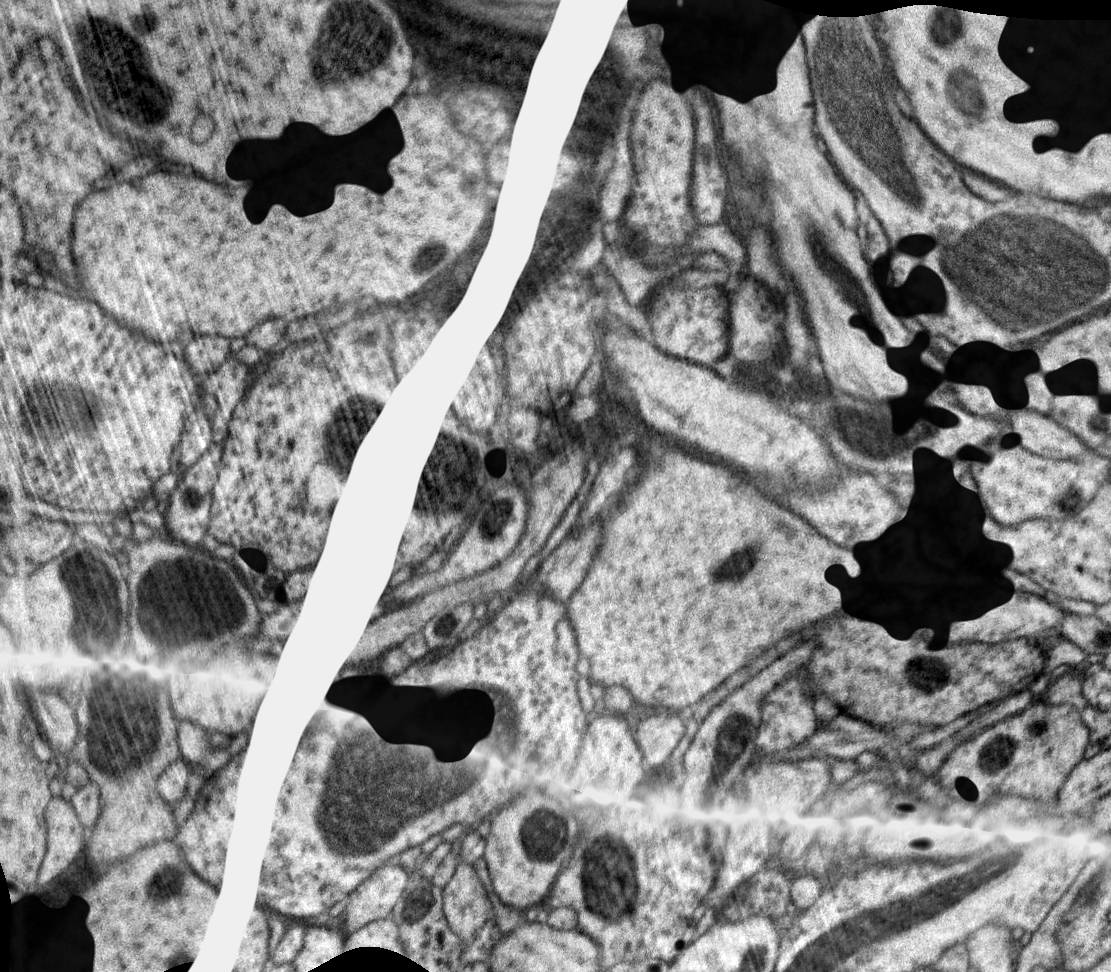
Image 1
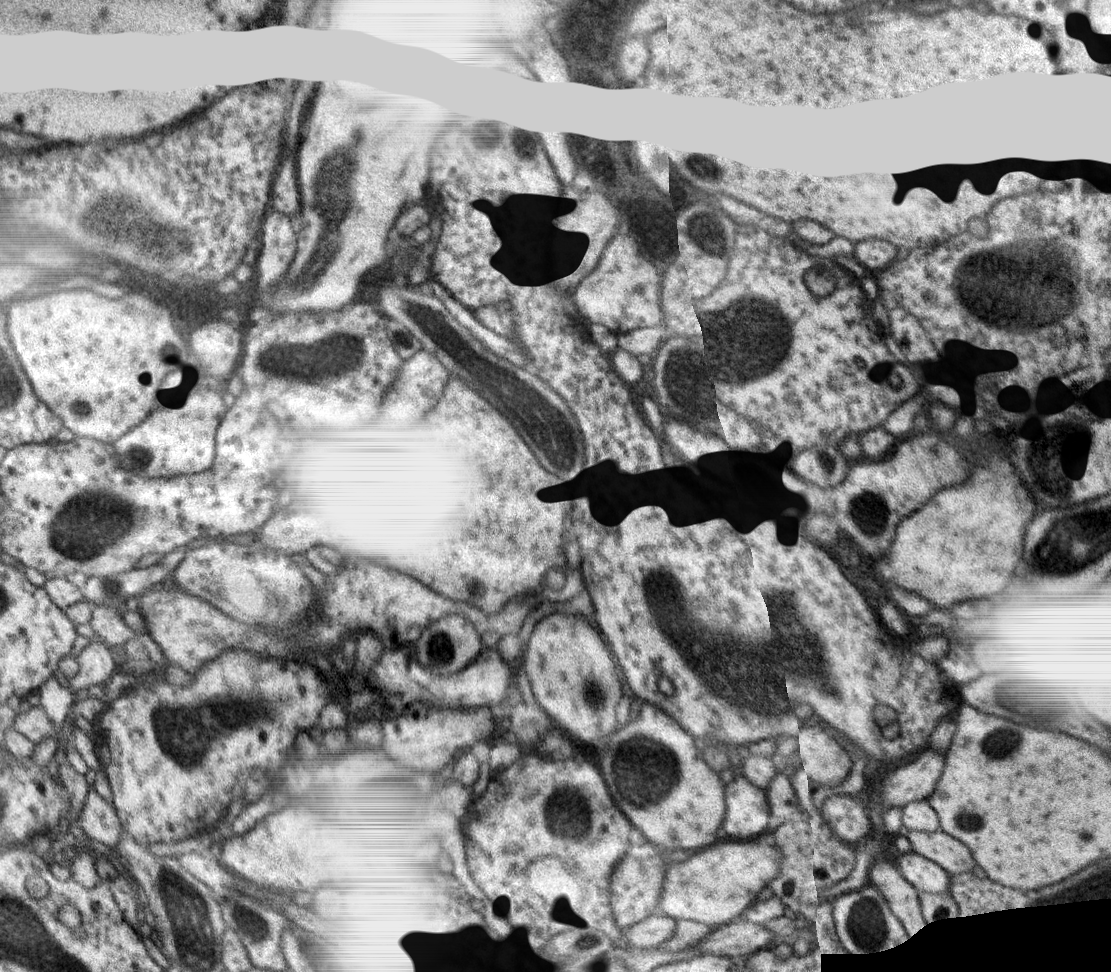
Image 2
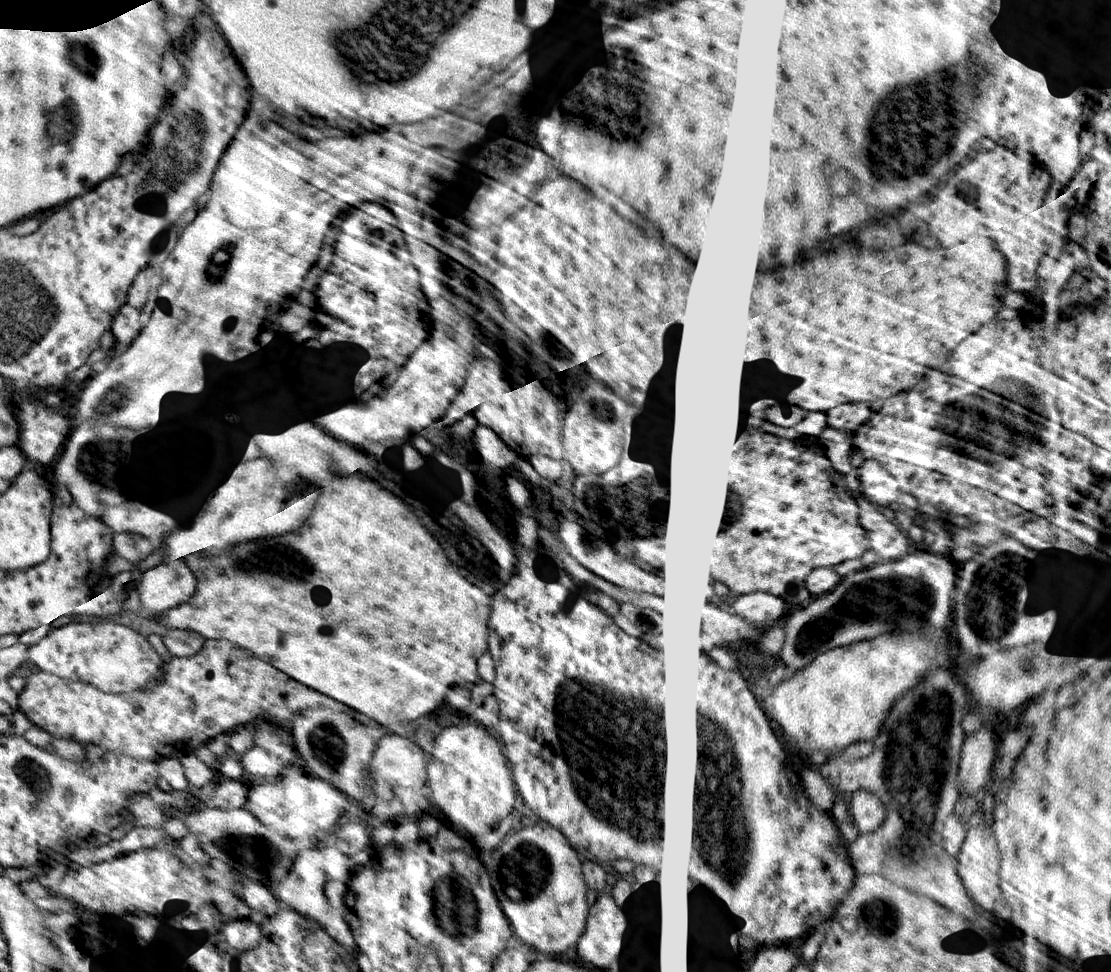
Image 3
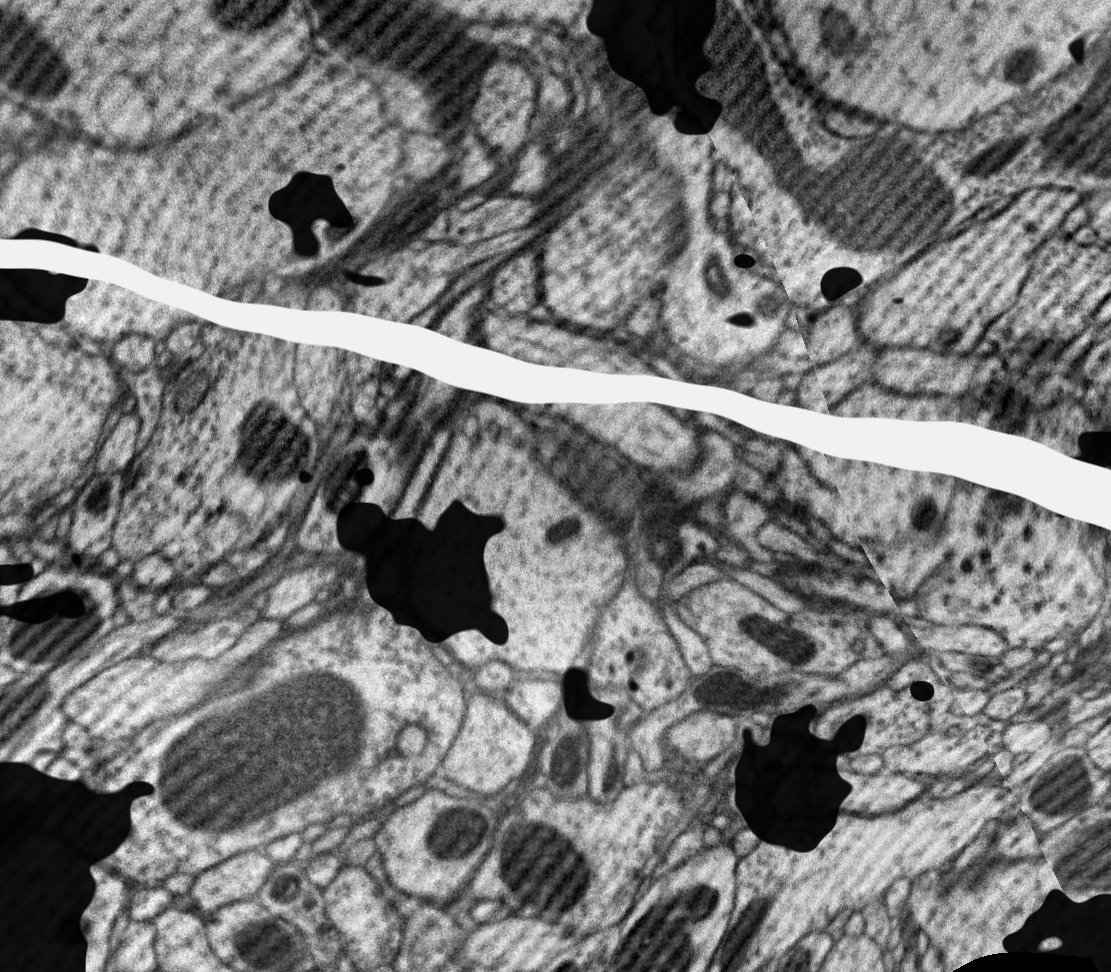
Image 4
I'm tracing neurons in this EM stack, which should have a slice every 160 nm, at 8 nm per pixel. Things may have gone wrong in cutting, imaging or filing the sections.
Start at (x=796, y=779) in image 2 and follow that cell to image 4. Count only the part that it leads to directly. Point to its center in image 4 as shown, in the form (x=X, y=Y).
(x=235, y=880)

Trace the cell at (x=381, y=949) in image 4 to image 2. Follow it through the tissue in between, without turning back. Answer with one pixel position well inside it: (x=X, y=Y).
(x=748, y=813)

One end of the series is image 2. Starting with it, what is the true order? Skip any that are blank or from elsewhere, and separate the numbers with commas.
2, 3, 1, 4

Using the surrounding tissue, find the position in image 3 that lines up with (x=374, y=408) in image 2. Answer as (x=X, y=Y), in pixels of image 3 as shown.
(x=215, y=518)

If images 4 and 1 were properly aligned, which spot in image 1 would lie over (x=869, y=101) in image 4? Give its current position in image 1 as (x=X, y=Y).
(x=1008, y=168)

